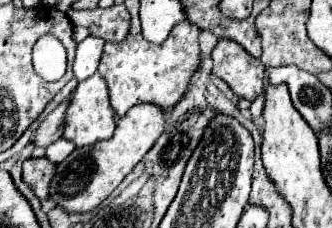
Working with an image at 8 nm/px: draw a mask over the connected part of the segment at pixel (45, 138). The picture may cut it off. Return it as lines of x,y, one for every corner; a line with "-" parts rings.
67,96
37,128
37,134
35,134
35,146
49,146
53,144
55,140
59,140
63,136
63,122
65,122
65,108
69,106
71,102
71,96

